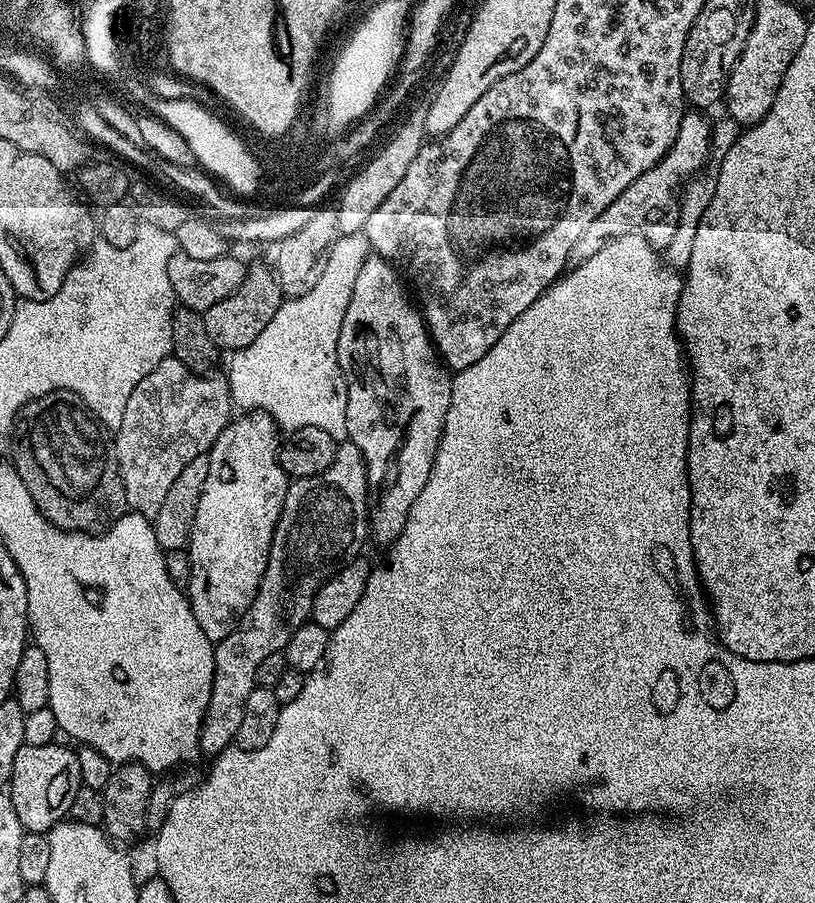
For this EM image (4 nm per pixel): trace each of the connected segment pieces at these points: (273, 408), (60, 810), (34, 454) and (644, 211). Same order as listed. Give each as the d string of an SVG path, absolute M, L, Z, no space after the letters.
M364 231L337 236L326 258L322 278L318 278L314 287L307 294L285 299L274 318L262 330L262 334L254 338L253 342L244 349L231 353L232 361L228 364L226 375L232 402L237 409L268 412L275 418L277 425L284 430L318 426L318 430L326 430L326 434L330 434L337 442L348 440L346 430L348 391L336 351L346 306L350 302L350 294L354 286L354 278L358 278L358 270L362 270L362 262L366 262L369 255L368 239Z
M51 743L46 746L23 744L14 758L10 795L20 824L29 832L47 833L69 815L81 783L79 758L71 747Z
M56 391L26 402L16 415L15 434L16 449L10 457L11 463L22 482L26 482L26 490L30 490L30 498L34 498L40 513L54 526L64 528L67 532L99 534L114 526L114 522L118 522L118 518L129 511L113 441L78 394Z
M700 110L685 111L674 146L670 146L668 153L646 174L642 174L642 178L630 182L630 186L626 186L626 190L622 190L622 194L618 194L618 198L614 198L614 202L610 202L610 206L606 206L606 210L602 210L602 214L594 218L594 222L590 222L586 234L578 238L578 246L574 246L572 251L573 265L577 266L594 258L594 254L598 254L598 250L602 250L602 246L606 246L611 240L636 234L641 230L652 248L668 249L680 217L681 193L678 190L683 189L686 181L703 169L700 167L704 164L704 155L710 152L713 125L710 120L708 124L704 116L707 115Z

